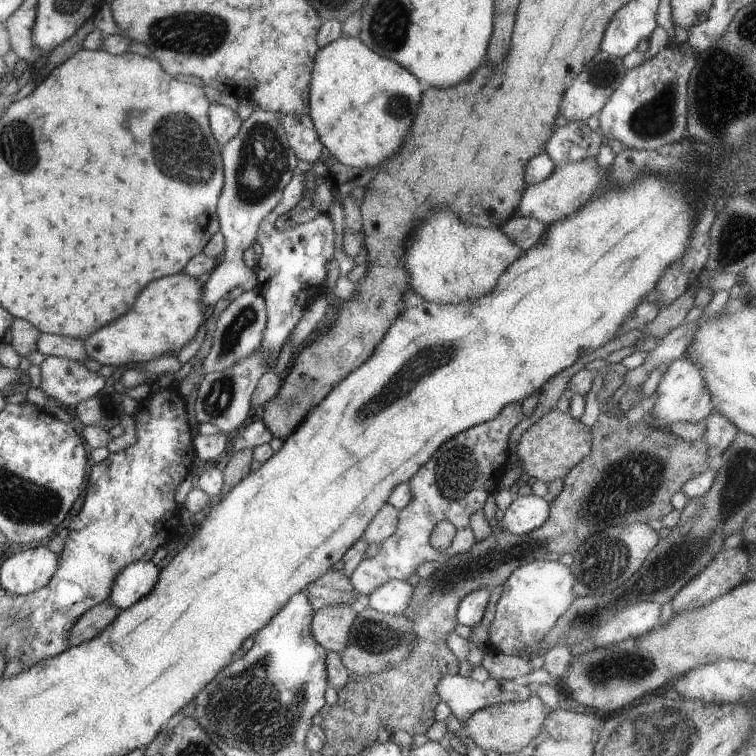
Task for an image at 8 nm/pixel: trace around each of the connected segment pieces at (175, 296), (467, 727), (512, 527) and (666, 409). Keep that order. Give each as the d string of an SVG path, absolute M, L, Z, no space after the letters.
M183 272L165 276L161 280L153 280L149 282L135 298L135 302L131 304L131 308L123 316L113 320L111 324L103 326L93 332L91 336L84 338L85 354L87 358L95 360L101 366L123 366L133 362L136 366L153 360L157 356L165 356L165 354L176 354L187 342L192 340L201 326L204 318L203 312L205 306L201 304L201 282L193 276L187 276Z
M532 692L525 700L517 703L492 704L473 712L473 716L469 716L461 728L481 750L497 752L500 755L509 754L519 752L537 736L547 713L539 697Z
M532 493L516 495L505 512L499 515L503 528L498 529L517 536L525 534L541 526L548 512L549 504L541 496Z
M689 358L675 359L671 362L667 370L661 374L654 393L655 402L647 413L646 420L651 426L661 429L668 430L669 426L675 422L695 424L714 410L709 394L705 390L705 374Z

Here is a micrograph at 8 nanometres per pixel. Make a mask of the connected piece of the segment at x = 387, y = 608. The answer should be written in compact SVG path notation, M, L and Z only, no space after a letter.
M387 580L367 595L367 605L377 612L401 615L411 600L413 588L406 581Z

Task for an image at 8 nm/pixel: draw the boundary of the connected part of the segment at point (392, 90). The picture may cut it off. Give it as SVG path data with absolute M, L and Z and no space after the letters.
M340 36L337 40L318 48L309 81L308 115L321 144L341 164L360 169L379 166L401 148L417 108L421 104L425 86L401 65L369 50L359 37Z

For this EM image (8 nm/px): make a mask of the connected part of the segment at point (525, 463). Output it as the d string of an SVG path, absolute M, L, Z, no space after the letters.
M553 408L521 434L514 449L515 456L524 472L547 485L557 478L563 478L575 464L589 456L591 433L590 428L579 420Z

